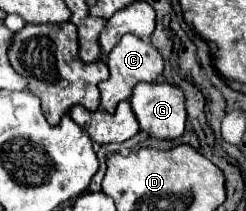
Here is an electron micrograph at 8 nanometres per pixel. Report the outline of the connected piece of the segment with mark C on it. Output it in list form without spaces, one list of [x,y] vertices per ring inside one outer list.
[[[123,35],[121,41],[115,45],[115,49],[109,53],[107,57],[107,67],[109,67],[109,79],[99,83],[99,91],[101,91],[101,107],[109,113],[115,111],[117,103],[123,99],[129,99],[131,89],[139,83],[139,81],[147,81],[153,83],[161,77],[163,73],[163,57],[157,51],[157,47],[147,41],[147,39],[137,39],[135,35]]]

